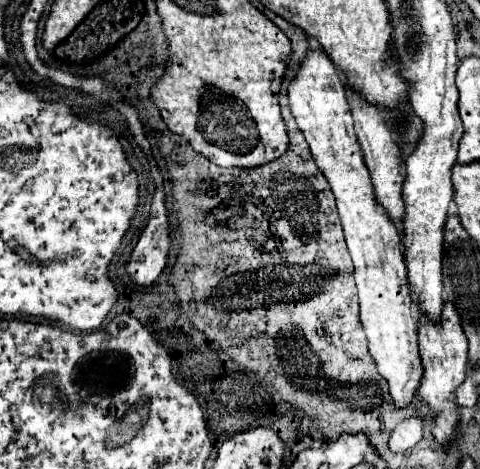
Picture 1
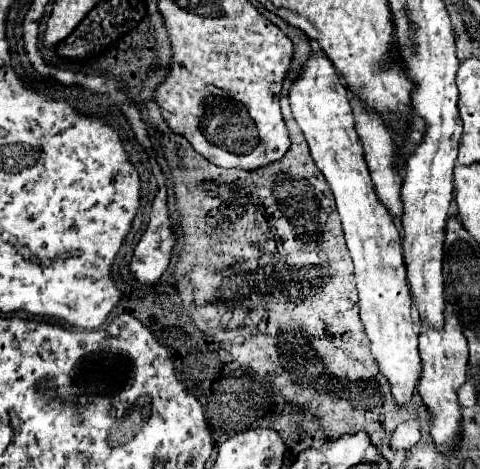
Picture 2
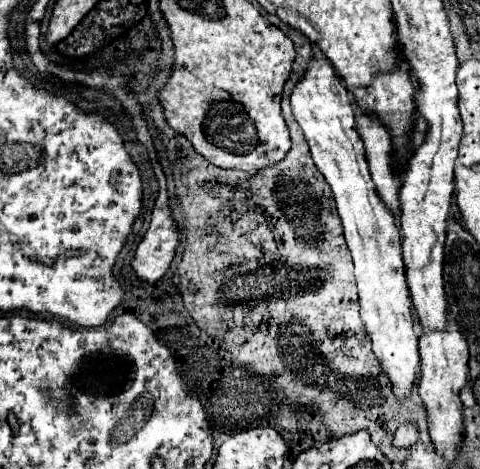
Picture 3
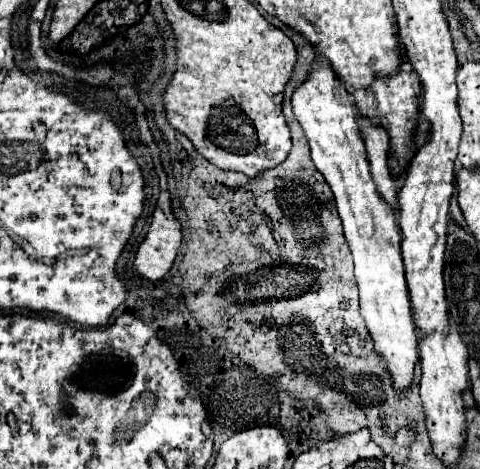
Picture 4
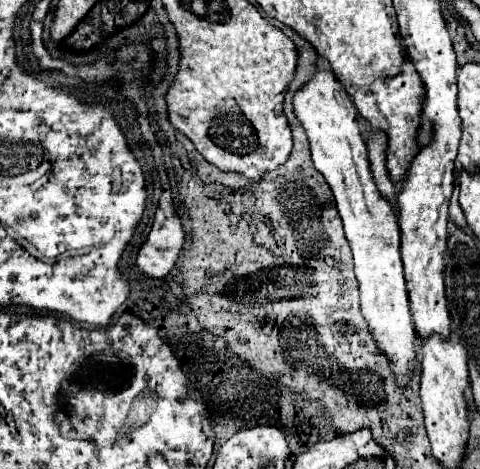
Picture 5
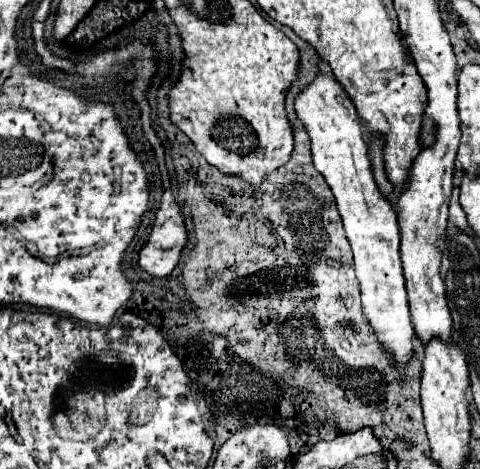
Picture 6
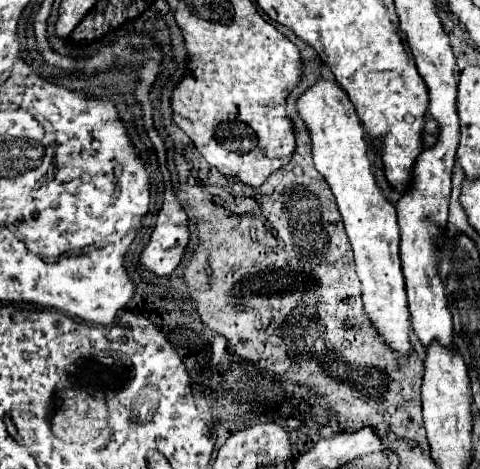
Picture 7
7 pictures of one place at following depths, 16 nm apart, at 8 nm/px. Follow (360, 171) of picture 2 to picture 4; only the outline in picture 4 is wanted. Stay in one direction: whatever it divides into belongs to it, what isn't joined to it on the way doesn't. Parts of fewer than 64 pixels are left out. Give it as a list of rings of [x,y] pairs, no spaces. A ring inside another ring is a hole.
[[[318,58],[312,68],[310,78],[294,92],[292,108],[310,142],[314,166],[322,172],[334,192],[336,208],[344,224],[344,236],[354,256],[362,318],[366,320],[376,352],[386,360],[398,392],[404,392],[410,388],[418,366],[418,328],[410,312],[396,214],[388,208],[388,204],[384,204],[384,200],[380,200],[380,194],[376,192],[362,132],[356,122],[356,106],[350,100],[350,94],[322,58]]]

